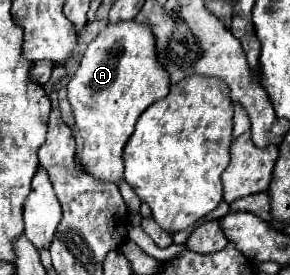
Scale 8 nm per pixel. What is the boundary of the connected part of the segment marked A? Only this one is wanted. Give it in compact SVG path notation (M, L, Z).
M119 21L107 25L89 45L79 69L67 83L67 99L75 117L77 157L85 173L105 183L123 181L123 147L133 135L135 121L155 101L169 93L167 71L155 55L155 37L147 25Z

